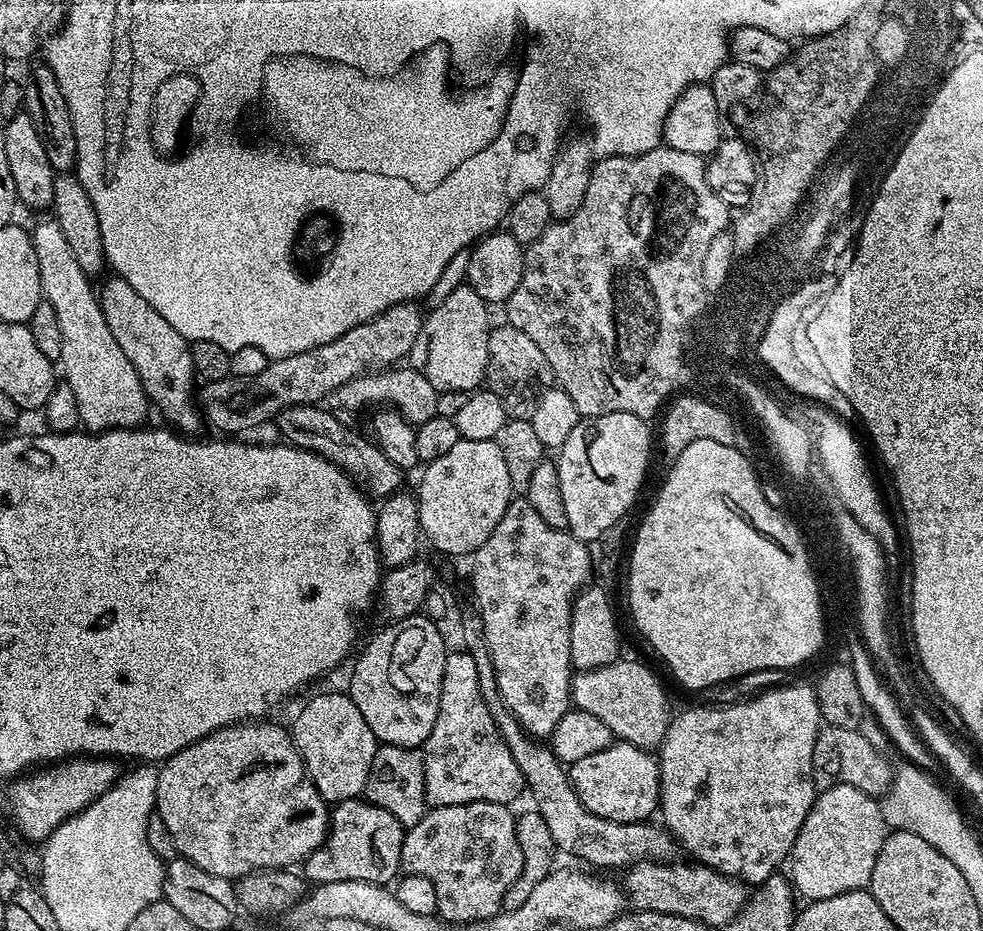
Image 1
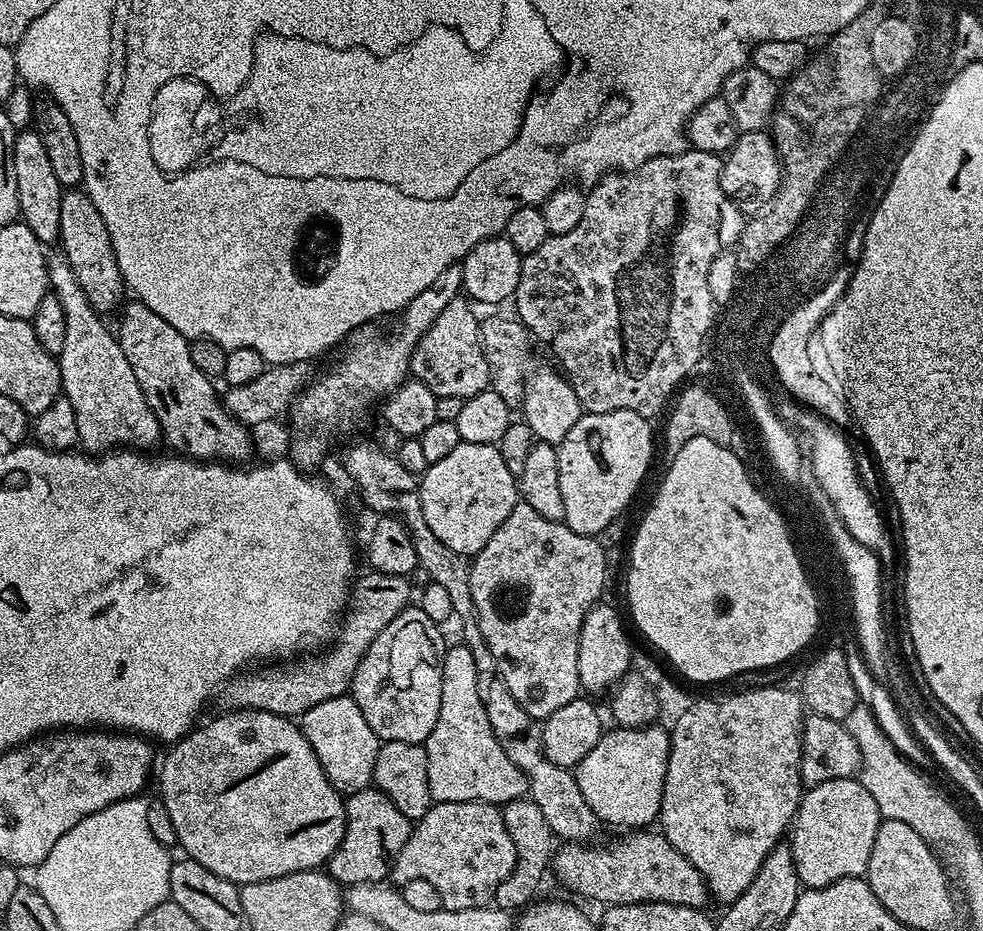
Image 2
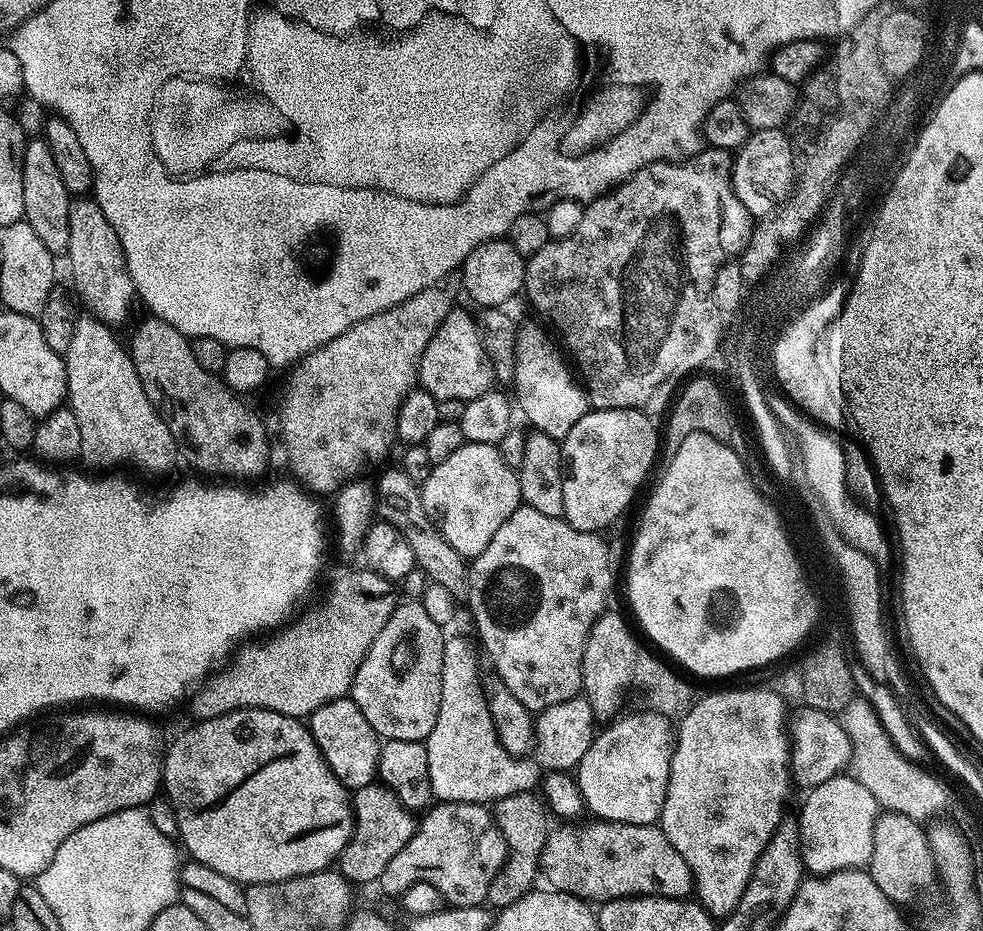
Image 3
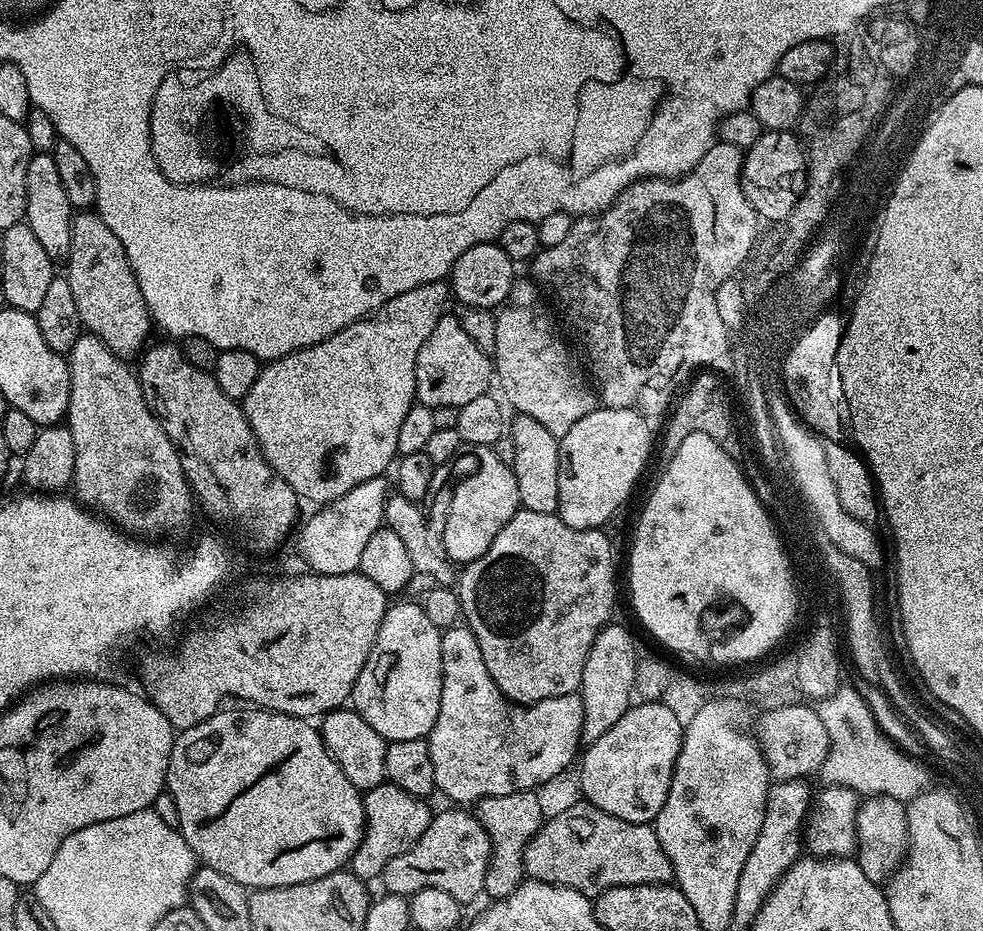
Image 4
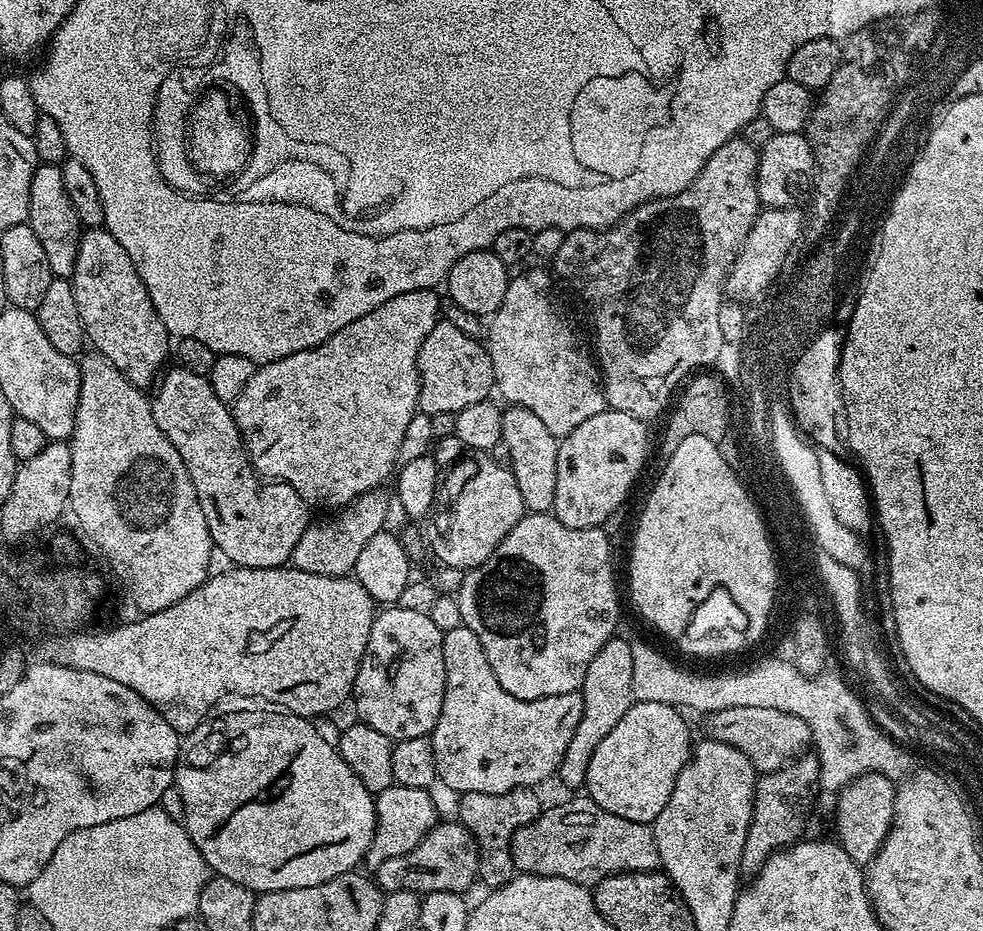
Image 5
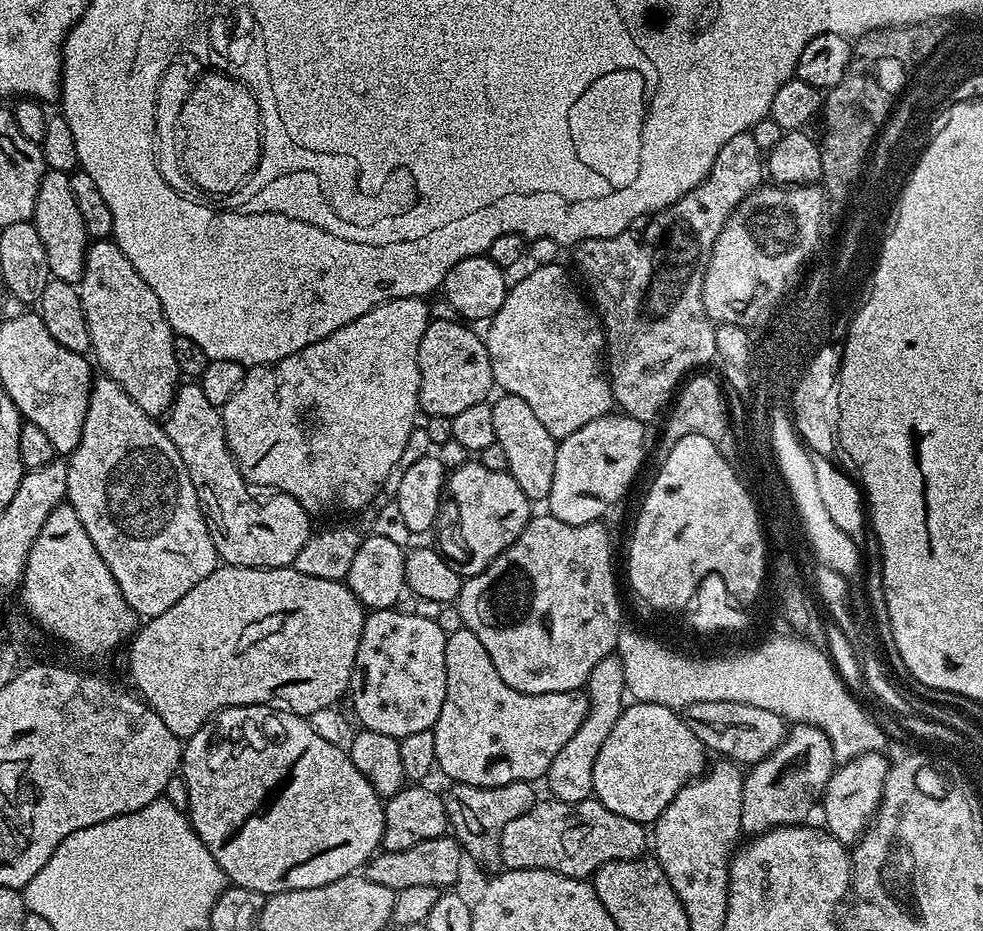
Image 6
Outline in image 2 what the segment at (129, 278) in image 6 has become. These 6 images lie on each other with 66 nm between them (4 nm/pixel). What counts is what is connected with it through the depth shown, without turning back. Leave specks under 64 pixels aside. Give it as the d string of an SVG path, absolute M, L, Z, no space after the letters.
M65 191L59 243L64 244L63 259L67 260L70 270L74 270L74 278L78 278L78 286L82 286L90 306L101 314L108 314L112 307L115 309L125 299L126 285L114 254L110 230L106 230L106 222L102 222L102 214L98 214L98 206L94 206L87 192Z

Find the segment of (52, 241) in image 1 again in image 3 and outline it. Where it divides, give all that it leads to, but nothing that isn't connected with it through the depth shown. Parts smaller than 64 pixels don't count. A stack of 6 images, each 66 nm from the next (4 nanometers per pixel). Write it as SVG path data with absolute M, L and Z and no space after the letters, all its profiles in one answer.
M87 314L81 315L74 326L74 338L70 338L70 346L68 351L63 353L64 365L66 366L66 374L68 375L68 398L67 407L72 409L74 418L78 418L78 427L82 434L82 446L80 447L79 459L85 460L92 468L116 468L119 464L129 464L132 468L141 468L144 472L164 472L172 464L172 452L177 451L177 446L172 441L170 430L166 426L166 422L162 422L162 418L158 414L158 410L154 410L154 406L150 402L150 398L146 398L146 390L142 390L142 382L138 379L138 370L134 370L134 362L132 361L129 349L124 348L116 341L116 336L111 327L95 320L93 316Z

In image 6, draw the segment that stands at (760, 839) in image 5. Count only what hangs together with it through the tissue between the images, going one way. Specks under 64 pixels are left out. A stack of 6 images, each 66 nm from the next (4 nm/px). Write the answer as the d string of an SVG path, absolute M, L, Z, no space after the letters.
M793 723L784 733L784 741L771 752L762 762L751 765L744 772L742 786L742 826L741 833L745 837L761 836L775 828L785 828L791 824L802 824L809 819L812 807L821 803L826 782L832 776L834 761L830 738L813 724Z

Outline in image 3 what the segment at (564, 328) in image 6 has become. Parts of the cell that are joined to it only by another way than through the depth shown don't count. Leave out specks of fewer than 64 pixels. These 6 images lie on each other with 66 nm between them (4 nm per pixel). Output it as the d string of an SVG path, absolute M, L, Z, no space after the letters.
M517 339L515 341L514 359L510 367L510 381L512 380L512 388L516 391L517 401L515 400L515 403L518 405L518 408L518 403L520 403L520 408L524 411L525 418L532 423L531 427L535 431L546 434L560 442L563 441L566 434L570 434L570 430L574 430L574 422L578 422L578 418L586 415L590 410L590 405L588 403L587 391L582 387L581 381L574 375L569 361L562 355L561 349L557 348L548 340Z

